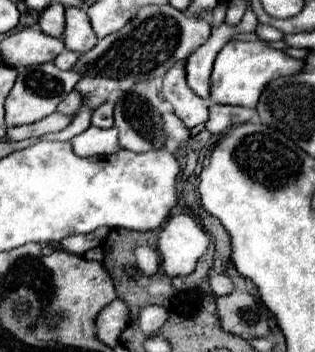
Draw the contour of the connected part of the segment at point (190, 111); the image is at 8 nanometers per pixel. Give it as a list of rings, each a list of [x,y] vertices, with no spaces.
[[[178,60],[164,76],[164,98],[172,104],[174,114],[188,126],[194,128],[208,120],[208,106],[186,86],[186,60]]]

